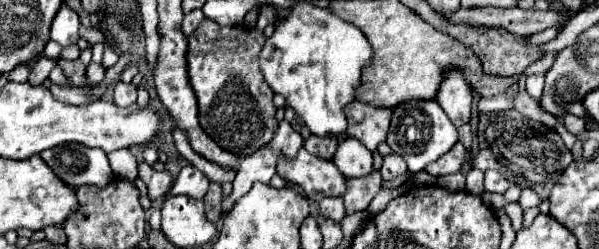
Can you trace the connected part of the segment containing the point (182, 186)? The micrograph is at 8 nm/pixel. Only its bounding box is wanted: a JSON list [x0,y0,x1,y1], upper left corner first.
[173,164,211,198]

